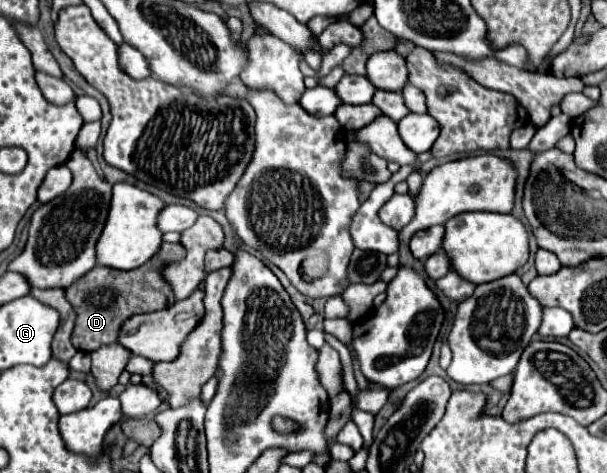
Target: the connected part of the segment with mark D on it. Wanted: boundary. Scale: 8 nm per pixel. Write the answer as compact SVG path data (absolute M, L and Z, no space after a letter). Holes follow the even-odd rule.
M162 243L158 249L158 255L150 259L150 263L144 263L142 267L134 271L124 271L124 287L122 287L122 271L112 271L110 267L96 265L92 271L88 271L84 277L74 281L66 289L66 299L76 311L76 325L72 331L72 345L78 351L90 353L96 351L102 345L116 343L120 325L136 313L152 313L166 309L174 303L174 295L170 287L162 279L162 267L168 261L178 261L186 255L184 247L180 243ZM98 285L100 285L100 297L98 297Z

